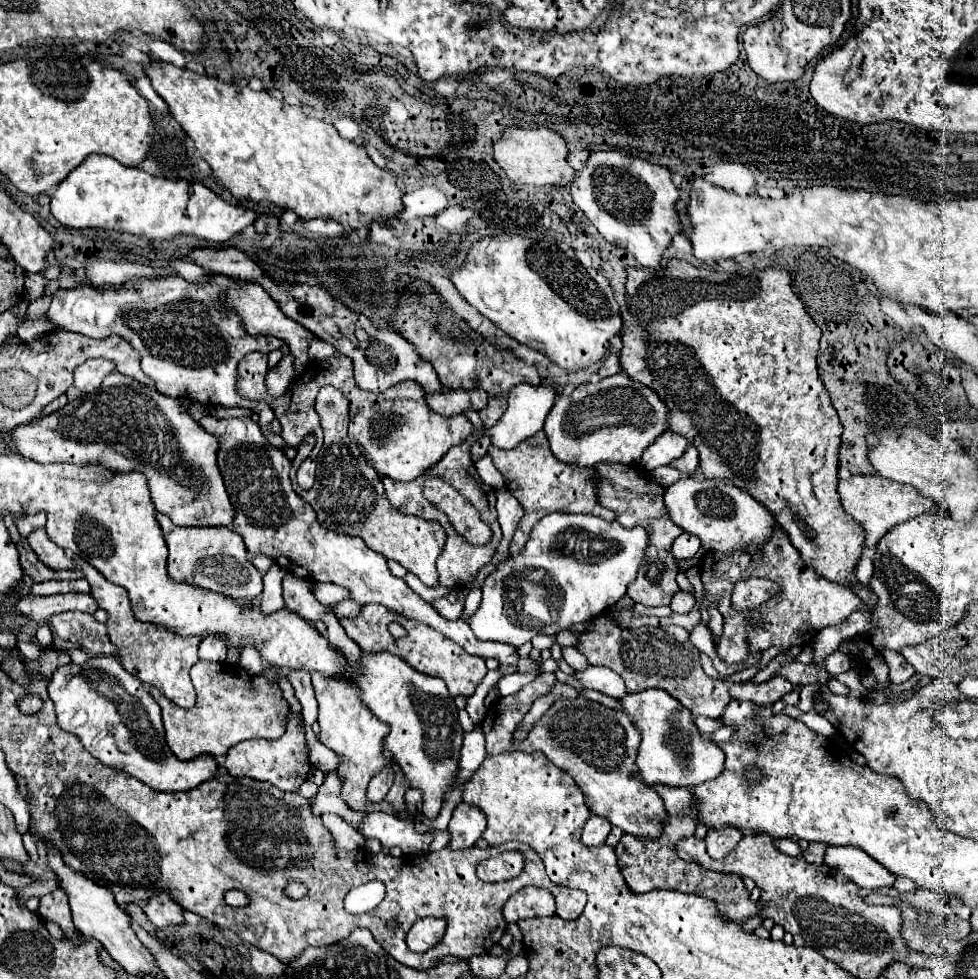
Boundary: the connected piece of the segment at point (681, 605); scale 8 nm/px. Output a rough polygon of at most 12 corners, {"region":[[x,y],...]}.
{"region":[[678,591],[672,597],[674,613],[690,613],[694,595]]}

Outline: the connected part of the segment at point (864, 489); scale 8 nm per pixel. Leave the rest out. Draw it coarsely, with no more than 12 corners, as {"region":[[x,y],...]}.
{"region":[[880,475],[840,481],[866,547],[898,523],[948,509]]}

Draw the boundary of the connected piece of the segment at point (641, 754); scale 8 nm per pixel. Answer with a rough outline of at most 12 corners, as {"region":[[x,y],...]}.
{"region":[[664,689],[618,701],[644,785],[692,789],[724,751]]}

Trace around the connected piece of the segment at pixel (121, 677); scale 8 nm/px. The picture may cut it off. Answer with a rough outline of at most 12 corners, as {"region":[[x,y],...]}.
{"region":[[116,657],[62,665],[56,721],[100,763],[158,791],[214,777],[180,761],[160,705]]}

